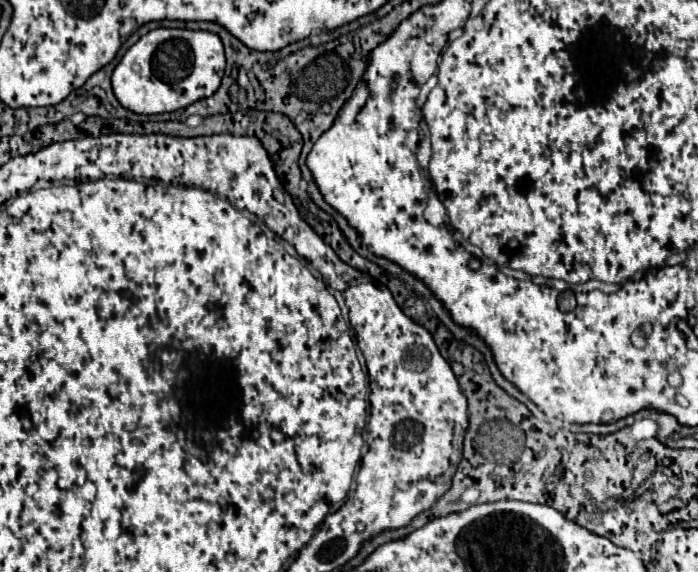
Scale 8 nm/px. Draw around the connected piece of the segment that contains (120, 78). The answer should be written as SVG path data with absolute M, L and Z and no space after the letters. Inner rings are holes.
M156 28L144 34L112 74L118 102L136 114L162 114L212 96L224 76L224 46L218 34L186 28Z

